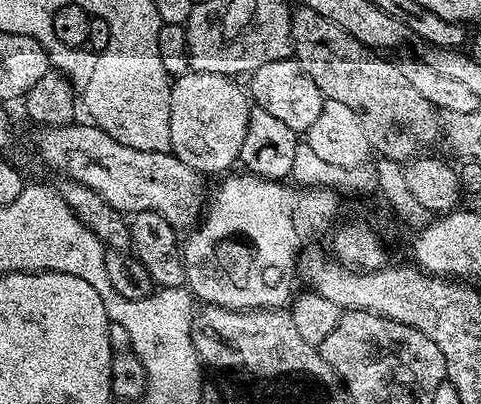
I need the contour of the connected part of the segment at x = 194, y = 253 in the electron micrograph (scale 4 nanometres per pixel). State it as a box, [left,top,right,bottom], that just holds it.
[181,173,339,311]

